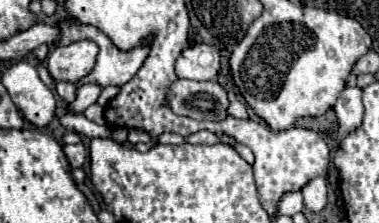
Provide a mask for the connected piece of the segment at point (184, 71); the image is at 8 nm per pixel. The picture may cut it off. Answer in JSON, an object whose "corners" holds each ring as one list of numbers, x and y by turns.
{"corners":[[196,44,194,48,186,48,178,60,176,60,176,74,178,78,188,78,188,80,214,80,214,76,220,70,220,52,216,46,208,44]]}

